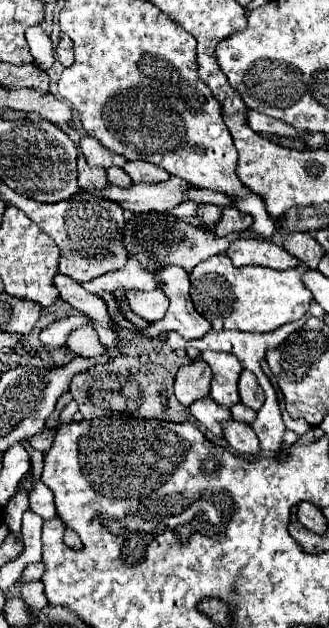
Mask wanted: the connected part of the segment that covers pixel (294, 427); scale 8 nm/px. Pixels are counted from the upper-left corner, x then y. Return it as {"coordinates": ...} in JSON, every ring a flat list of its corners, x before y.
{"coordinates":[[282,407,282,419,284,419,286,429,290,429,290,431,294,431,294,433,298,433,298,435,304,435,304,433,310,429,310,425,308,425,304,419,292,419,292,417,288,415,288,411,286,411,286,407]]}

